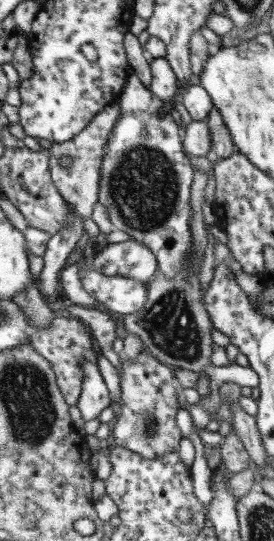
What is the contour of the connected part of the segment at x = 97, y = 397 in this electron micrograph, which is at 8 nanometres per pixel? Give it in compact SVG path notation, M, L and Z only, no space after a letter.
M83 361L85 370L84 390L77 403L86 421L97 420L101 411L111 405L111 393L98 363Z

